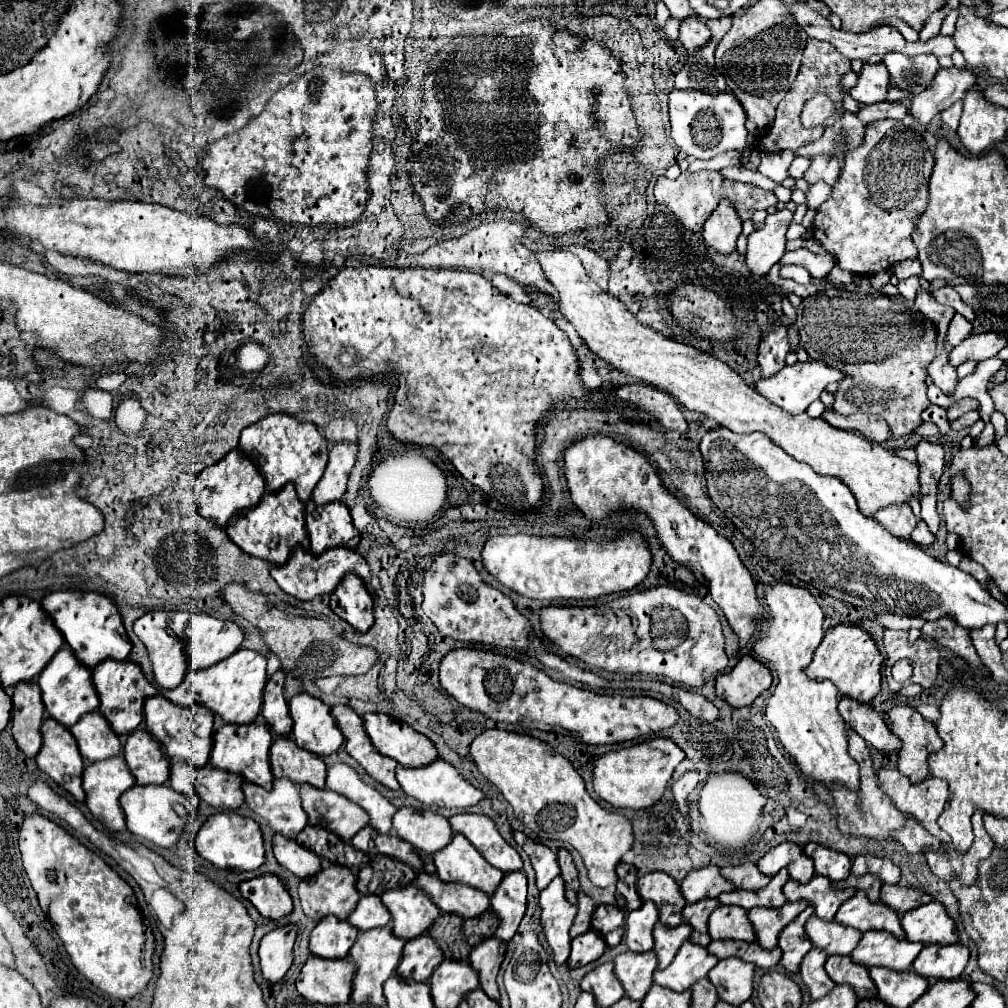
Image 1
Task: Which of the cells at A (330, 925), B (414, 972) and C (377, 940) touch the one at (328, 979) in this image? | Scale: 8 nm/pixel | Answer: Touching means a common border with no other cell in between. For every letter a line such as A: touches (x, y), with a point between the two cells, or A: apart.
A: touches (328, 959)
B: apart
C: touches (352, 976)

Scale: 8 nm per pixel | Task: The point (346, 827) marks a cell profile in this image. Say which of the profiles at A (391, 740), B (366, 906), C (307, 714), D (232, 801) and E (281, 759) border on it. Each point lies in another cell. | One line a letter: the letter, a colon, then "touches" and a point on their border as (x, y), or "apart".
A: apart
B: apart
C: apart
D: apart
E: touches (312, 785)

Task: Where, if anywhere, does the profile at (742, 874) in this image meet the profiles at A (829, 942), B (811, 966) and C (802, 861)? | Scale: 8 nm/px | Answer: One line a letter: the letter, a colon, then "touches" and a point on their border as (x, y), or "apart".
A: apart
B: apart
C: touches (760, 871)

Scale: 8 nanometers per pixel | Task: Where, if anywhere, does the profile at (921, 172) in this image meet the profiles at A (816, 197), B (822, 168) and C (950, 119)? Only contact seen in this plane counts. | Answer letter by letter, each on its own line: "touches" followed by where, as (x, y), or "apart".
A: touches (825, 199)
B: touches (839, 175)
C: apart

